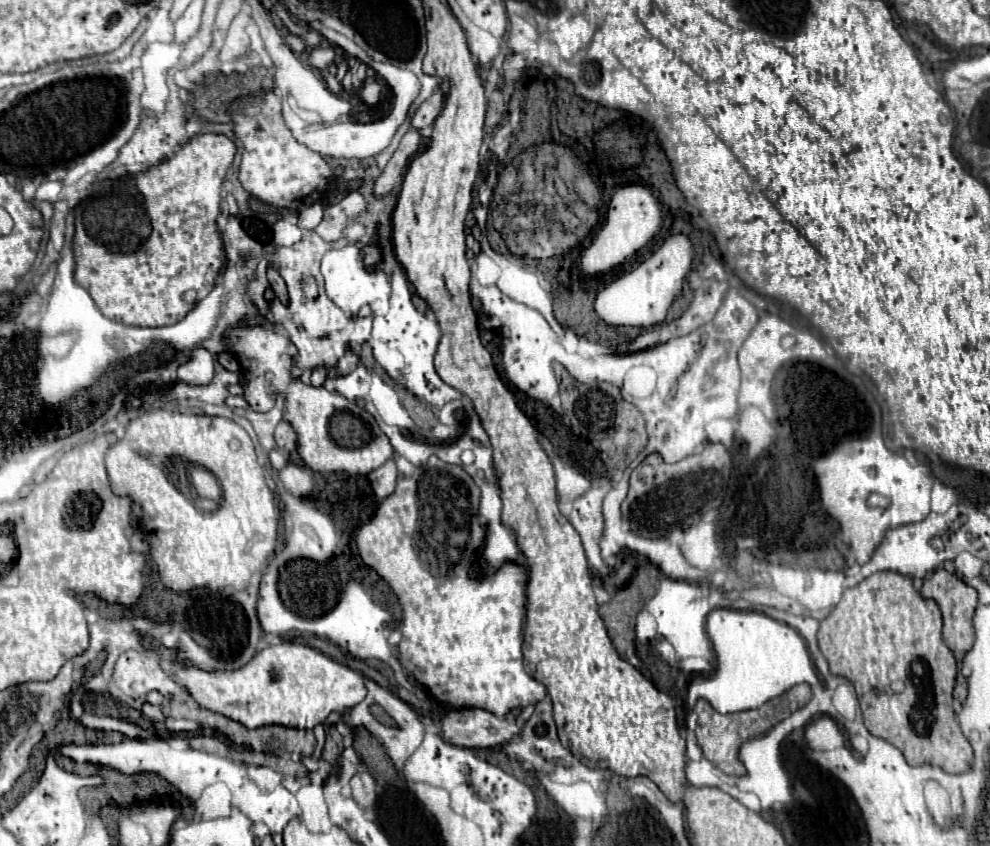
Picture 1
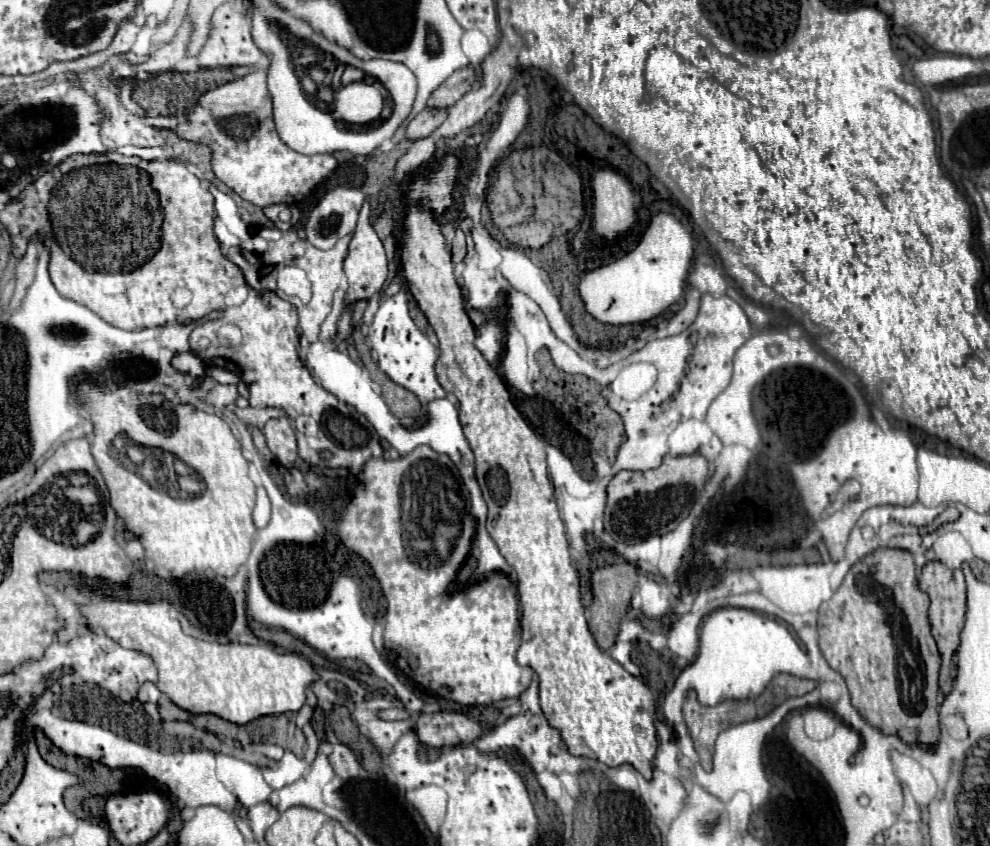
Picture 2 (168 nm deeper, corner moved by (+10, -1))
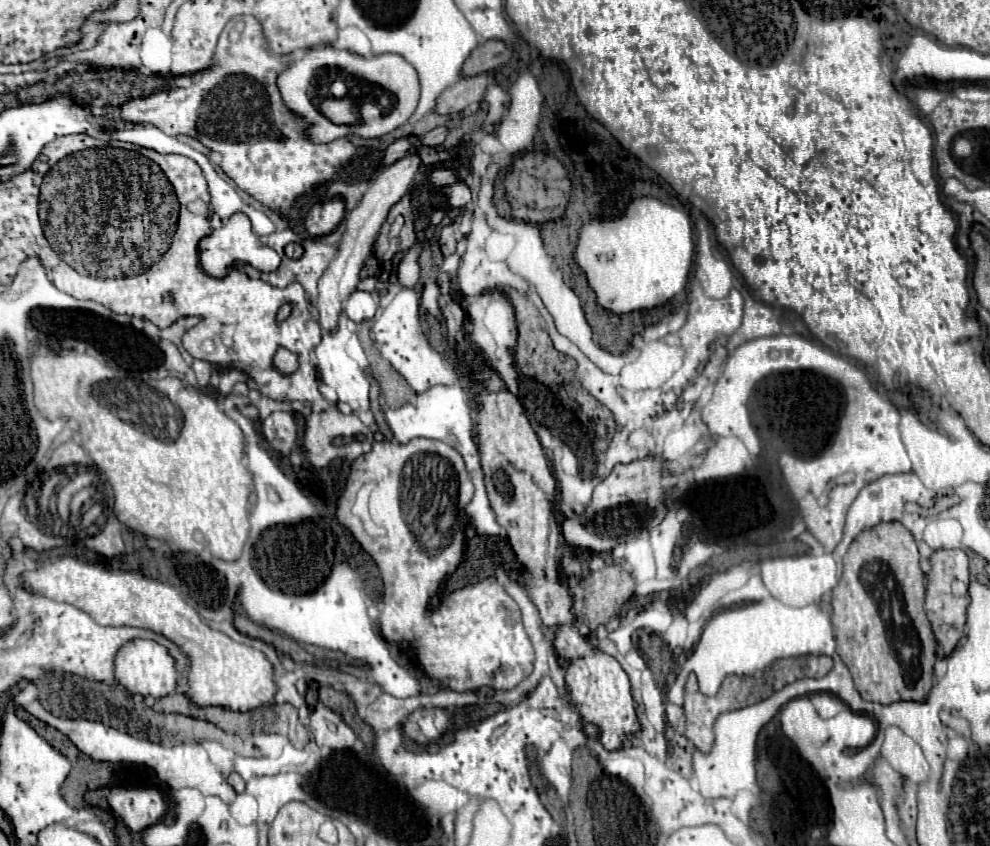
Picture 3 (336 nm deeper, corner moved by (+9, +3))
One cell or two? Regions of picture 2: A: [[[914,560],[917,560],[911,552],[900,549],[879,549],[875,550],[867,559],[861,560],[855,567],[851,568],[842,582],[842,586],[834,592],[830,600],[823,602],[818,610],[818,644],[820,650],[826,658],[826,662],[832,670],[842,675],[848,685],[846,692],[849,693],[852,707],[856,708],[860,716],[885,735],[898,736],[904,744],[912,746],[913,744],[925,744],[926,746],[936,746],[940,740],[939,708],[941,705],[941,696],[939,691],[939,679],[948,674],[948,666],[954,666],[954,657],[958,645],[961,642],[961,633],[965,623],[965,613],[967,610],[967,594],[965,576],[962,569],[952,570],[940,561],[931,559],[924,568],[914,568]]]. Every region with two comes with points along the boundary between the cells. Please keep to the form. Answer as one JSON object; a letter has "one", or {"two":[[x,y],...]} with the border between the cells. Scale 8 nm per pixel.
{"A":{"two":[[919,568],[916,581],[930,602],[927,617],[931,636],[941,658],[941,673]]}}

